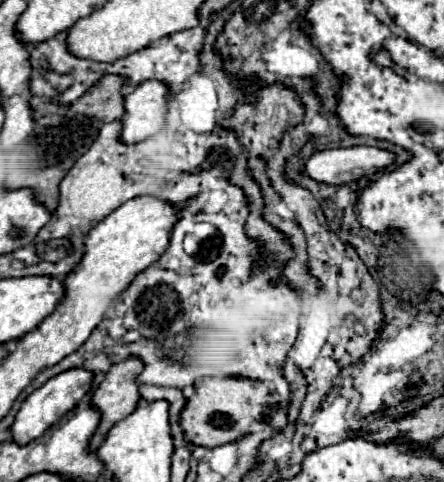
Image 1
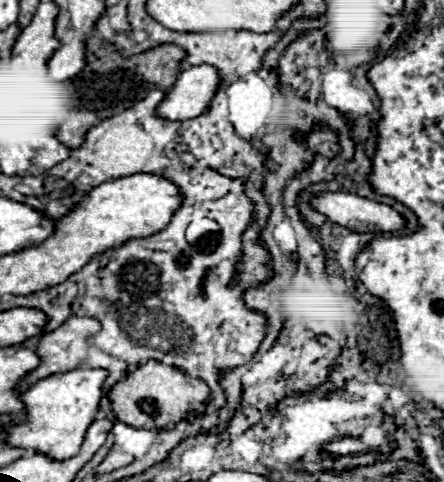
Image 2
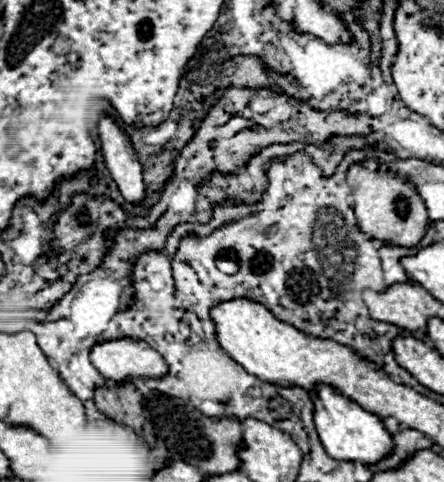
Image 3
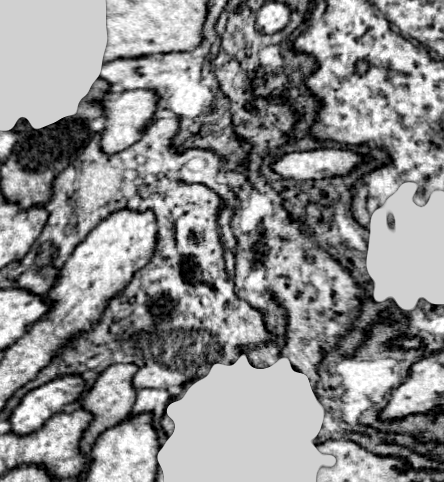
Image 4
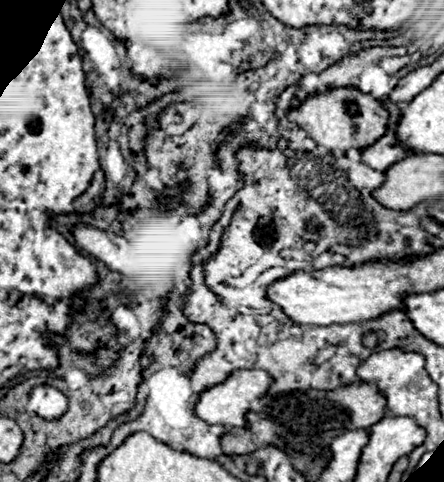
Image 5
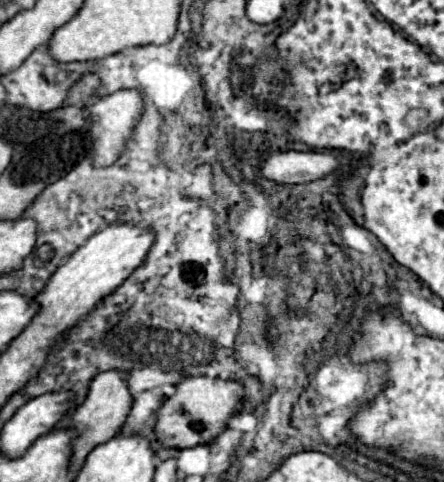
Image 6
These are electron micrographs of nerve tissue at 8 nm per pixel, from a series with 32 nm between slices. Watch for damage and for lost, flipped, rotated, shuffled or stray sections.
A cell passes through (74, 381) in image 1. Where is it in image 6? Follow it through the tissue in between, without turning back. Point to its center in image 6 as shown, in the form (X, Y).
(33, 420)

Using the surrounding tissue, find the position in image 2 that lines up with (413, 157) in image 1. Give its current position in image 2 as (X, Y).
(431, 233)

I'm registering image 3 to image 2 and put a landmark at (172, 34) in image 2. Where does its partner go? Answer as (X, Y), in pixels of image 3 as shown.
(85, 405)

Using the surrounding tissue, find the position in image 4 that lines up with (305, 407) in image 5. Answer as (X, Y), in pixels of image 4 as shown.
(56, 151)

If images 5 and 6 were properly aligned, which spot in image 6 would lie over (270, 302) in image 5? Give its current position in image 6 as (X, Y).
(147, 222)

